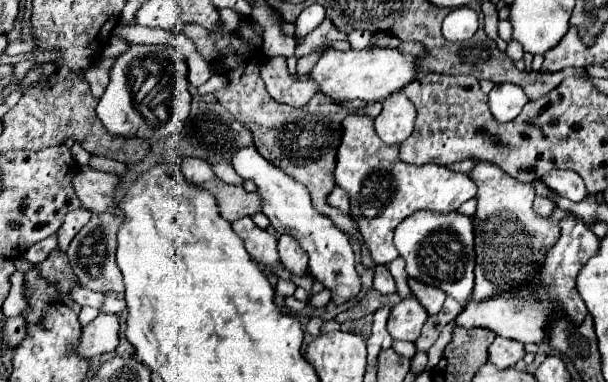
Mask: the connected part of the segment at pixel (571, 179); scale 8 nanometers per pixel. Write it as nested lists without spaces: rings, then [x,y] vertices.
[[[551,170],[541,176],[541,182],[555,190],[559,196],[565,196],[573,202],[581,202],[589,196],[583,180],[571,170]]]

